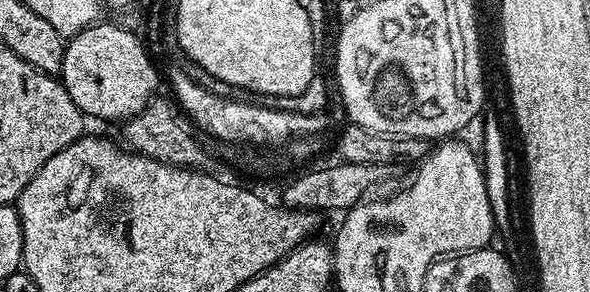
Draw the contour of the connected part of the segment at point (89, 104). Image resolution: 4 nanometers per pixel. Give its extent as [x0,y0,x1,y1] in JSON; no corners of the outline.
[60,21,158,120]

